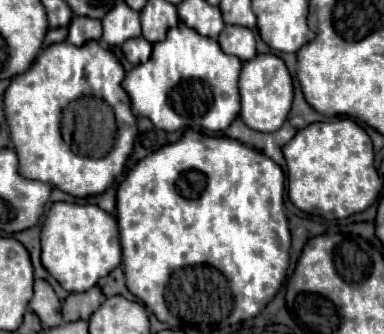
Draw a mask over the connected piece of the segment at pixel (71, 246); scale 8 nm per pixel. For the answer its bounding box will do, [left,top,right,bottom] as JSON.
[41,202,121,292]

